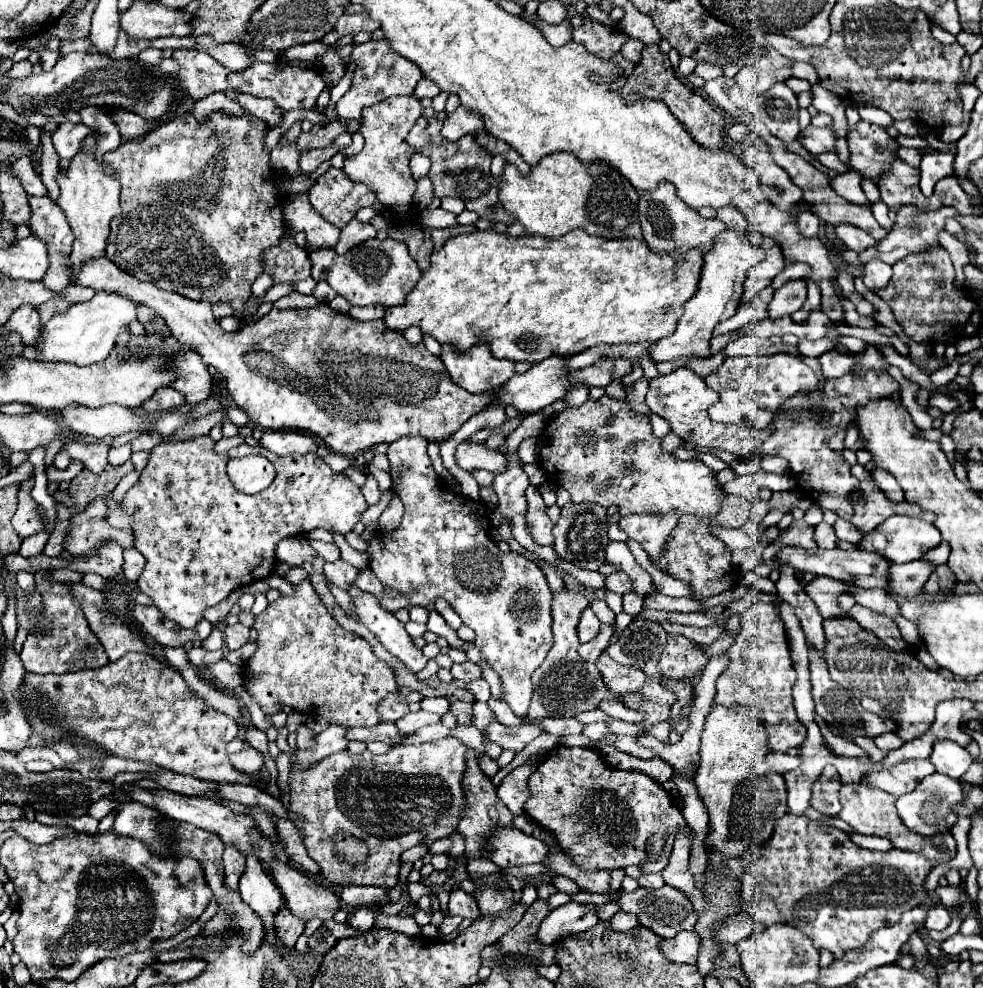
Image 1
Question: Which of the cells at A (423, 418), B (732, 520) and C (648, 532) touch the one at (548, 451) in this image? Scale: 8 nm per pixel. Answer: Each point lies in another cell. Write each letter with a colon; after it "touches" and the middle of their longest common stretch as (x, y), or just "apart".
A: apart
B: touches (720, 503)
C: touches (651, 513)

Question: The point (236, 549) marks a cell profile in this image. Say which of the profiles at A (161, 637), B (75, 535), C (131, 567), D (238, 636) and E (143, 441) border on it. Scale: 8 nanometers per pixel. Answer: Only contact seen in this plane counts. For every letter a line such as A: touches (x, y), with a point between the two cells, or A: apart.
A: touches (174, 621)
B: touches (134, 536)
C: touches (145, 561)
D: apart
E: touches (156, 445)

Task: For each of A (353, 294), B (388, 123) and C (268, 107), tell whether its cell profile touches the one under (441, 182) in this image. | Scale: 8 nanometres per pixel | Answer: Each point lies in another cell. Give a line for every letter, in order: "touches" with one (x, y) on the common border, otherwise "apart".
A: apart
B: touches (409, 132)
C: apart

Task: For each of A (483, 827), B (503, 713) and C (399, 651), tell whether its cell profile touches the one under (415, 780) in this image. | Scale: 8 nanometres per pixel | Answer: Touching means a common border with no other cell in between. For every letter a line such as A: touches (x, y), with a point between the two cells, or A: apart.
A: touches (463, 789)
B: apart
C: apart

